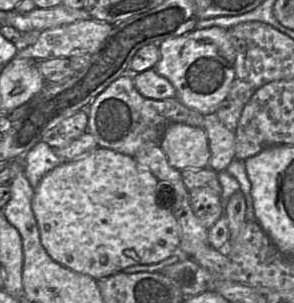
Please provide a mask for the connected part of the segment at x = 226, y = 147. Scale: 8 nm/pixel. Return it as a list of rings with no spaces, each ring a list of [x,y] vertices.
[[[216,113],[204,116],[203,128],[210,150],[209,168],[223,171],[235,159],[235,131],[228,129]]]

